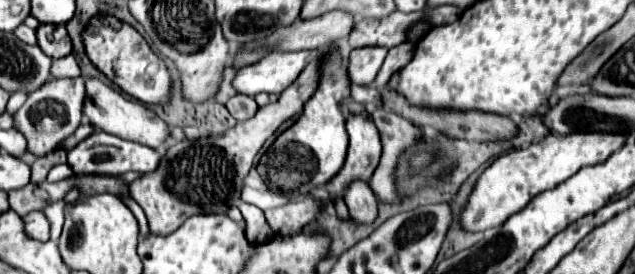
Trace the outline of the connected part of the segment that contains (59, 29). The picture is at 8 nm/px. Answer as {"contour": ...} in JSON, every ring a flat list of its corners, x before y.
{"contour":[[45,24,39,26,37,40,39,40,39,48,45,50,45,54,49,54,53,60,65,58,73,52,71,38,63,24,61,26,45,26]]}

